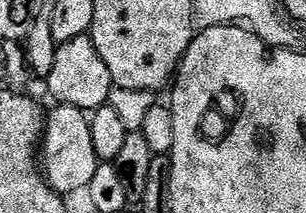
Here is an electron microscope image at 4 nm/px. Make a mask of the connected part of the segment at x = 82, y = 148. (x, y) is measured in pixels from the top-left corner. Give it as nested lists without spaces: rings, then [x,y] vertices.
[[[62,104],[46,115],[43,141],[41,143],[41,169],[47,183],[64,196],[70,196],[74,190],[86,191],[93,172],[99,167],[97,152],[93,152],[93,132],[88,115],[82,110]]]

